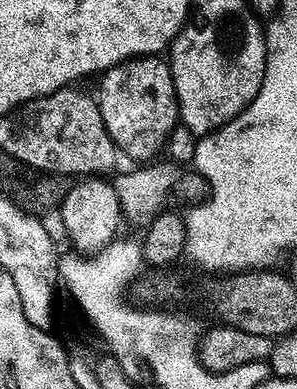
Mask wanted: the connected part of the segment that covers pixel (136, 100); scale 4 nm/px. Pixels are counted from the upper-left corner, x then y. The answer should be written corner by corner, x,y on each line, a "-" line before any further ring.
161,55
135,56
129,60
122,61
114,68
108,68
101,73
102,85
96,91
98,109
104,118
104,126
108,126
108,134
112,142
118,147
123,157
131,156
134,162
150,162
154,156
166,144
170,131
180,124
178,115
178,99
174,89
174,79
170,73
169,63

